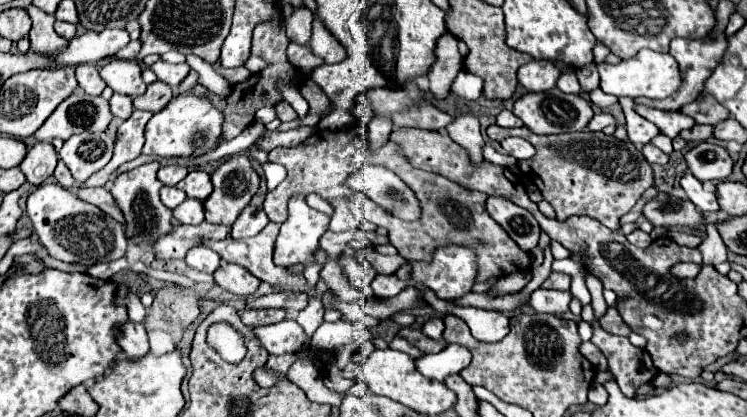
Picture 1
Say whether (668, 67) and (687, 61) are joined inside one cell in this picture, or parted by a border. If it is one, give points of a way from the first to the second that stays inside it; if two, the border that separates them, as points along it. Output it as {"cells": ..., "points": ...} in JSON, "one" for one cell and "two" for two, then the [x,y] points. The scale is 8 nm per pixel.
{"cells":"two","points":[[633,99],[640,96],[664,99],[681,90],[684,83],[682,72],[676,59],[669,53]]}

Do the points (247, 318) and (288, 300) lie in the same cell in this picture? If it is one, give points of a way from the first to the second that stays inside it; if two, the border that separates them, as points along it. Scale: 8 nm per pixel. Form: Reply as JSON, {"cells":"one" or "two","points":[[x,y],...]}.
{"cells":"two","points":[[246,309],[284,309],[289,313]]}

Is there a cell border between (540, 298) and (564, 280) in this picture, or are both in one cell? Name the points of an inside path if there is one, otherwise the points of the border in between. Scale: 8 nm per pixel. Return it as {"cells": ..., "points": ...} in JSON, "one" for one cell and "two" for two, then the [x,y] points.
{"cells":"two","points":[[542,287],[547,289],[570,291]]}

